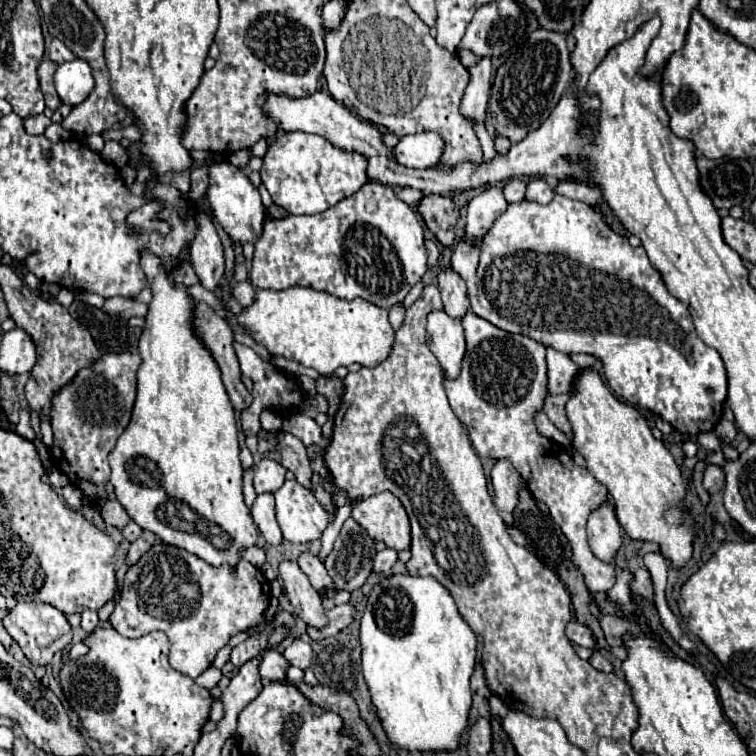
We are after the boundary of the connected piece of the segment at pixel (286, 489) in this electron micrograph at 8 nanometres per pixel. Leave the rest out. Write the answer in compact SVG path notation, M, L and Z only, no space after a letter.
M287 480L275 492L275 500L277 500L277 522L279 522L279 528L283 532L283 538L293 542L293 544L305 544L309 540L321 538L321 534L335 520L335 514L337 514L337 506L333 512L327 512L319 504L319 500L313 496L313 492L305 486L301 486L297 480Z

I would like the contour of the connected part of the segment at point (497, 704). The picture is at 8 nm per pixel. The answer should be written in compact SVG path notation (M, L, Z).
M495 694L489 699L490 712L493 716L498 716L500 718L504 718L510 708L499 698L499 696L495 696Z

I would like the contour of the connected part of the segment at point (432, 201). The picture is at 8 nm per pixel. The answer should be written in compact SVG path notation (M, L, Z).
M425 196L419 202L419 212L429 226L429 230L437 236L437 240L443 246L453 248L457 240L457 220L459 220L459 208L453 204L449 196Z

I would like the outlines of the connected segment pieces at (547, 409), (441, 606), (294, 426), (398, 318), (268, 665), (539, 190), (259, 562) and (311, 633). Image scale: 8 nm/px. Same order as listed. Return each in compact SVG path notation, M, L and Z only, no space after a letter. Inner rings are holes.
M561 394L561 396L547 396L543 402L543 412L549 416L549 420L565 434L571 432L571 424L565 416L565 402L569 400L569 394Z
M391 574L379 580L367 598L359 636L365 682L389 740L405 750L455 750L461 730L467 726L473 698L469 678L475 664L477 634L461 618L449 590L445 590L445 586L441 586L433 576Z
M301 412L289 414L289 418L283 420L283 430L293 432L305 446L319 446L321 452L325 452L325 448L329 444L329 438L323 436L323 432L315 424L315 420L303 416Z
M399 304L399 306L393 306L391 312L389 312L389 322L391 322L393 330L399 330L399 328L401 328L403 318L405 318L405 310L403 310L403 306L401 306L401 304Z
M269 650L261 660L259 672L265 682L283 682L287 676L287 668L289 668L289 662L285 660L285 656L277 650Z
M533 178L527 186L527 200L533 200L533 202L539 202L539 204L549 204L553 200L553 188L541 180L541 178Z
M251 546L251 548L241 548L241 556L245 558L245 560L249 560L253 566L257 566L257 568L261 568L263 564L265 564L265 552L261 550L261 548L257 548L257 546Z
M351 604L335 606L333 610L327 612L327 618L329 618L329 626L323 626L321 630L313 630L313 626L307 626L307 636L311 640L323 640L323 638L335 636L337 632L347 628L353 620L353 606Z

